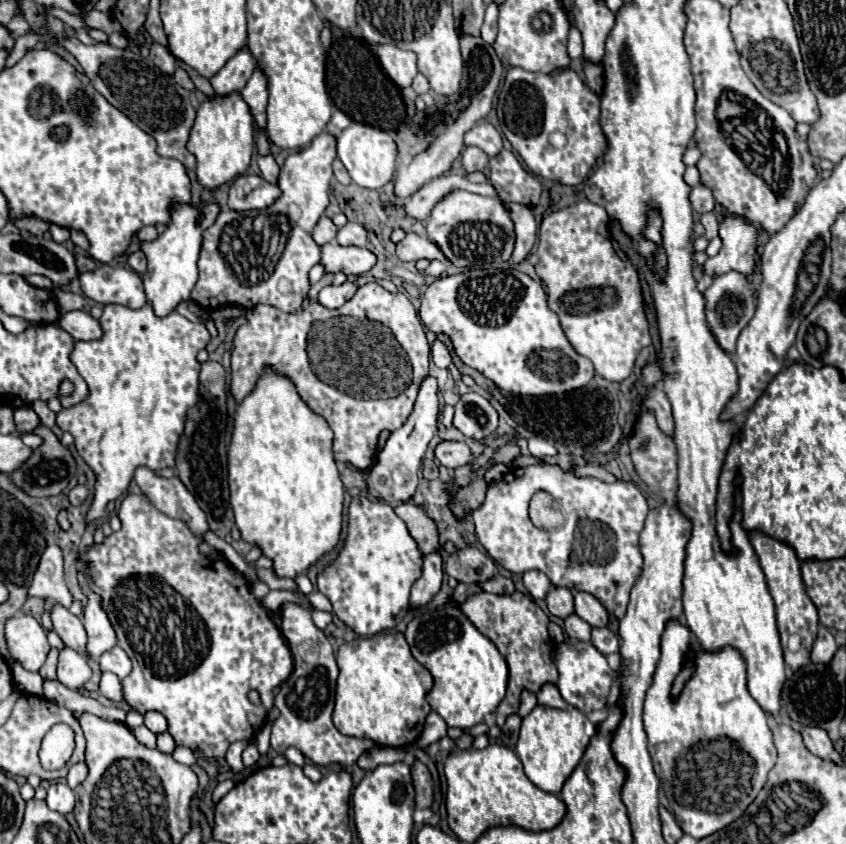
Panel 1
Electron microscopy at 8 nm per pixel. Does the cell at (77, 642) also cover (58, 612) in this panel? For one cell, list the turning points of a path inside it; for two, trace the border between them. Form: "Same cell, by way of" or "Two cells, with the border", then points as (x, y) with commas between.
Same cell, by way of (71, 627)

